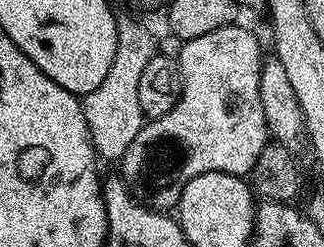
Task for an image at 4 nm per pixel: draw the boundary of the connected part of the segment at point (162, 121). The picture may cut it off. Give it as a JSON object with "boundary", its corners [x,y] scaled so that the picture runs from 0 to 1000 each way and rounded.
{"boundary":[[[747,97],[670,113],[608,162],[583,162],[549,190],[546,231],[565,368],[546,421],[509,470],[469,478],[441,506],[423,559],[398,583],[373,644],[373,717],[392,741],[426,814],[469,850],[528,858],[549,838],[559,777],[596,713],[633,696],[694,696],[741,713],[772,709],[781,664],[806,615],[830,587],[830,547],[818,502],[818,453],[806,453],[806,275],[818,206],[799,190],[799,154]]]}

